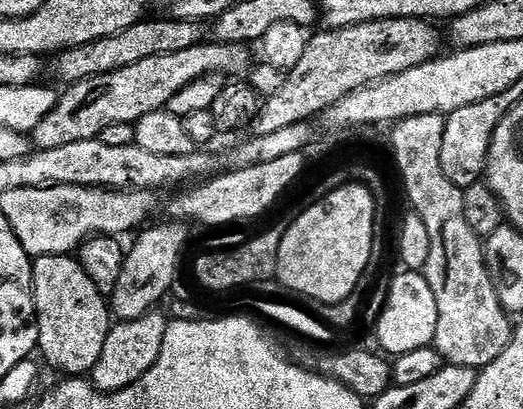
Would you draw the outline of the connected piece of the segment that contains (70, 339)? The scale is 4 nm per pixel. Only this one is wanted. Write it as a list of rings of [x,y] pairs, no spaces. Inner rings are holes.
[[[52,254],[36,259],[33,264],[33,299],[37,309],[39,354],[42,354],[65,376],[85,376],[93,371],[103,344],[107,344],[111,310],[106,295],[91,284],[91,276],[83,272],[76,257]]]

